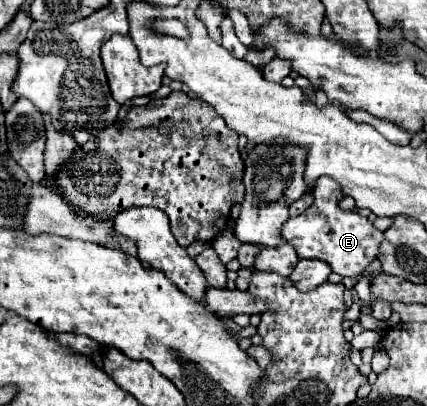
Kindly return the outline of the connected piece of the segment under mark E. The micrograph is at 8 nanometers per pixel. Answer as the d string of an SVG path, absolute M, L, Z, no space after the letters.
M318 178L318 194L314 198L314 204L306 210L306 214L300 214L296 218L288 218L282 226L282 238L292 244L298 252L300 258L318 258L318 260L324 260L332 266L332 270L340 276L356 276L360 274L374 258L376 258L376 250L380 246L380 238L382 238L382 232L376 230L372 226L372 222L364 216L360 216L358 212L346 212L346 210L340 210L338 208L338 200L342 198L344 194L340 194L340 186L336 186L336 182L332 182L332 178Z

